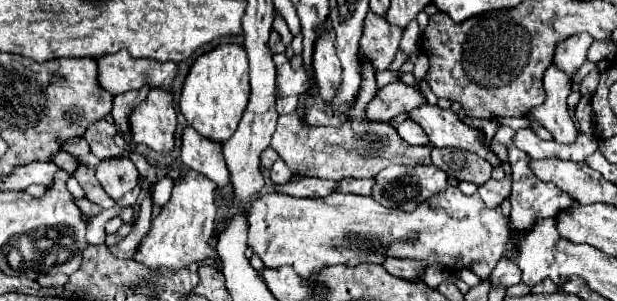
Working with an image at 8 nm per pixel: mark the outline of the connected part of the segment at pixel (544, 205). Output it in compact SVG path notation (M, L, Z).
M500 127L494 135L494 139L502 145L508 147L508 161L512 165L512 213L510 213L510 225L514 229L530 229L538 219L544 217L556 217L556 211L564 211L566 207L572 205L572 197L564 191L560 191L558 187L554 187L554 183L542 183L542 179L538 179L532 171L530 171L530 157L520 151L518 147L514 147L514 129L510 127Z

